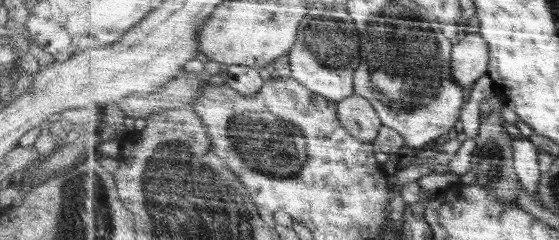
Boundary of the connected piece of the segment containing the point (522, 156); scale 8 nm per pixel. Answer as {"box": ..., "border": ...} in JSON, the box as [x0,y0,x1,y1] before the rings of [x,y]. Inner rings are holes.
{"box":[515,138,542,196],"border":[[[528,138],[515,139],[516,154],[516,172],[520,175],[520,181],[524,184],[524,189],[531,196],[536,196],[540,189],[542,181],[542,172],[540,171],[540,158],[538,154],[542,152],[539,146],[536,146]]]}

